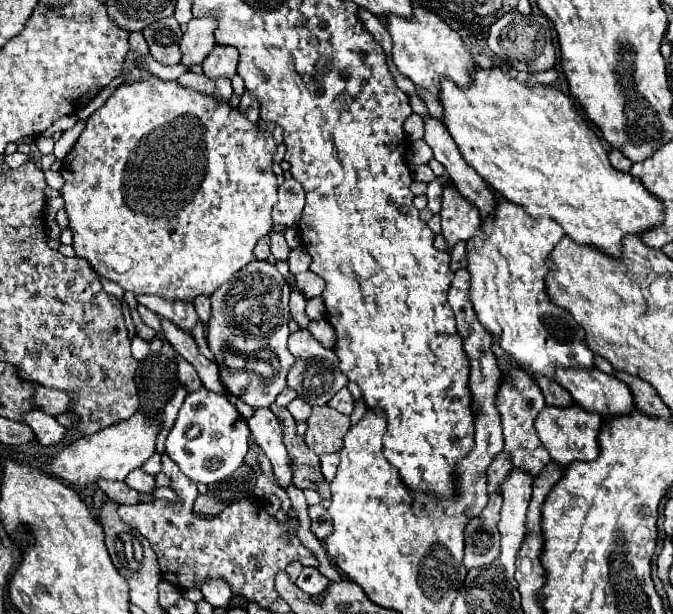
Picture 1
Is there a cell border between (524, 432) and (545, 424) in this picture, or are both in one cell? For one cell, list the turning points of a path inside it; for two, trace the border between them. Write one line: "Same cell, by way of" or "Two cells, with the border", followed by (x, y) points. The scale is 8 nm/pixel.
Two cells, with the border (547, 405), (536, 418), (534, 428), (540, 442), (548, 450), (552, 461)

